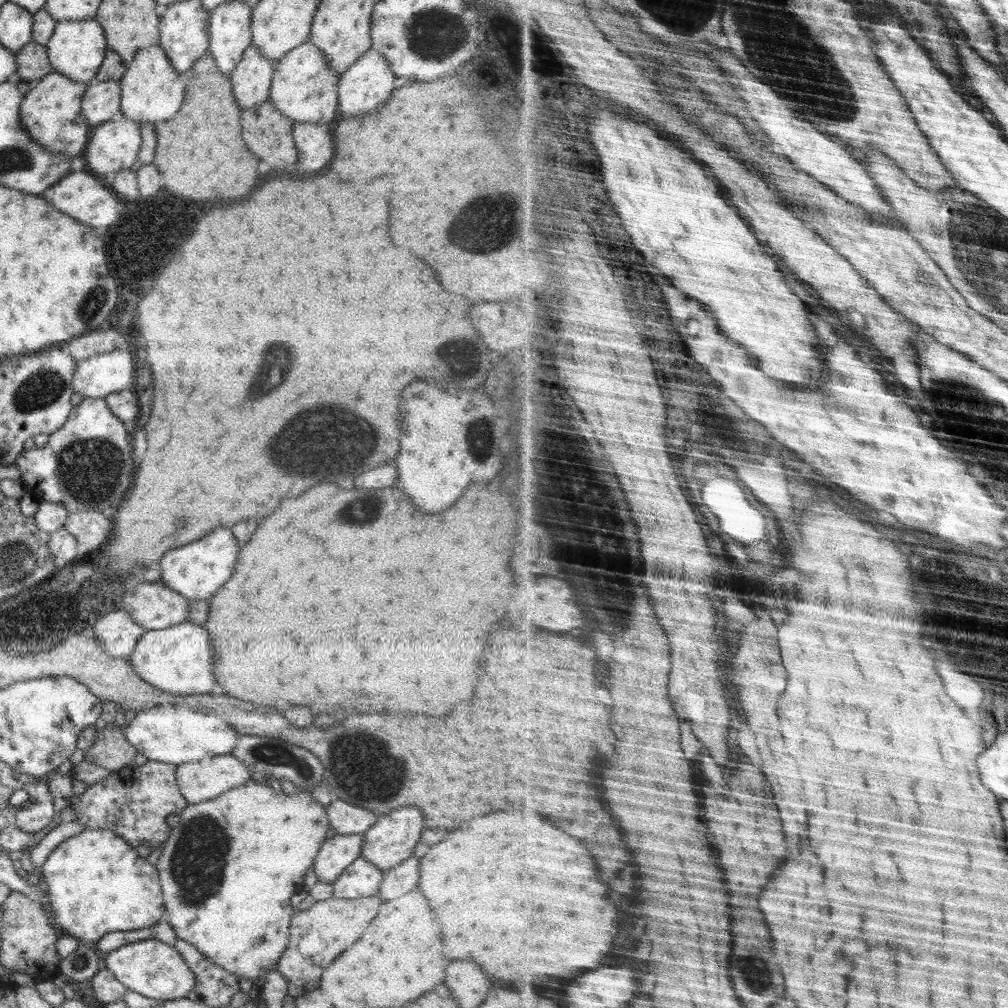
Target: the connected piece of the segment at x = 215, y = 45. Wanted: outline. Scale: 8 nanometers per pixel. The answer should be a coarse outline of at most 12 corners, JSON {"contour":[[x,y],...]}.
{"contour":[[252,7],[211,10],[208,51],[231,74],[252,45]]}

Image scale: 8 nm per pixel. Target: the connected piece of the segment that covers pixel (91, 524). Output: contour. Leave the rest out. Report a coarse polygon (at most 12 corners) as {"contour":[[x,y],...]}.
{"contour":[[100,511],[68,513],[64,528],[94,555],[113,522]]}

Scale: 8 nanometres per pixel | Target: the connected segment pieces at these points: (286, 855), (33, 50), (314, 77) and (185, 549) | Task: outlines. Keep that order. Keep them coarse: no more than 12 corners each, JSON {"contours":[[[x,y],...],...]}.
{"contours":[[[254,779],[188,803],[155,864],[176,937],[277,966],[330,830]],[[35,40],[15,55],[8,81],[38,82],[53,71],[46,45]],[[312,41],[275,66],[269,99],[294,123],[334,123],[340,73]],[[231,529],[170,550],[160,581],[208,600],[232,576],[240,548]]]}

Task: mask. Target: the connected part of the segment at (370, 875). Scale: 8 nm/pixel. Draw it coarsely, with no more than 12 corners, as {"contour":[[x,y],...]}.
{"contour":[[360,856],[333,882],[333,896],[376,895],[384,871]]}

